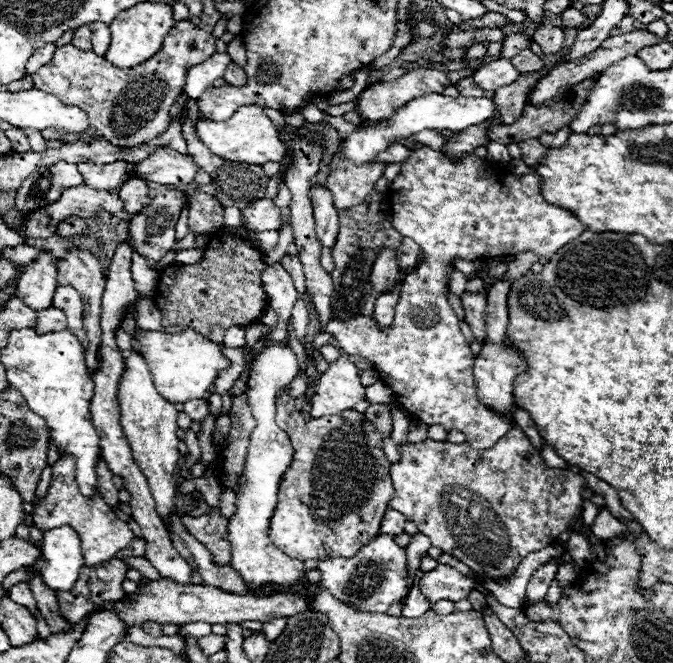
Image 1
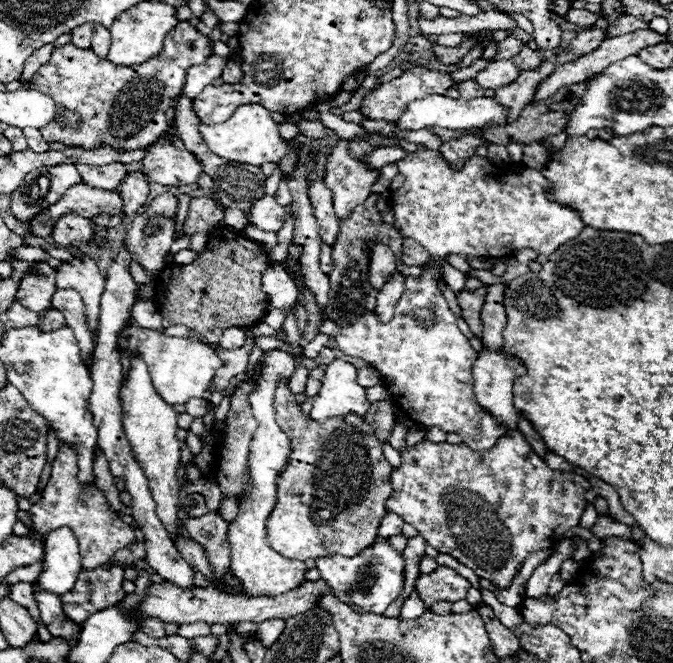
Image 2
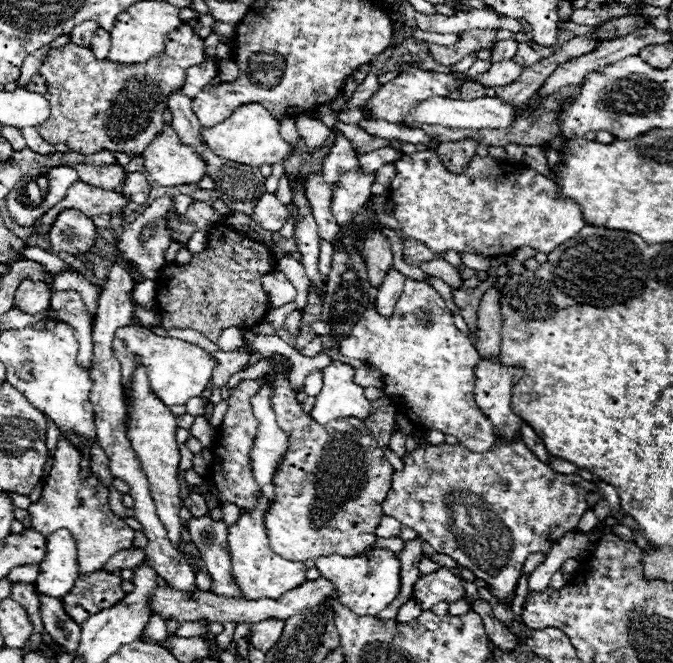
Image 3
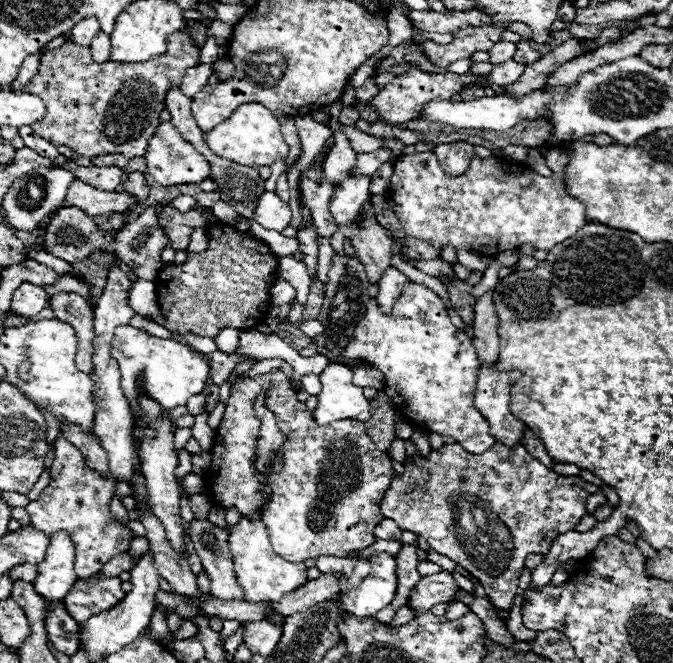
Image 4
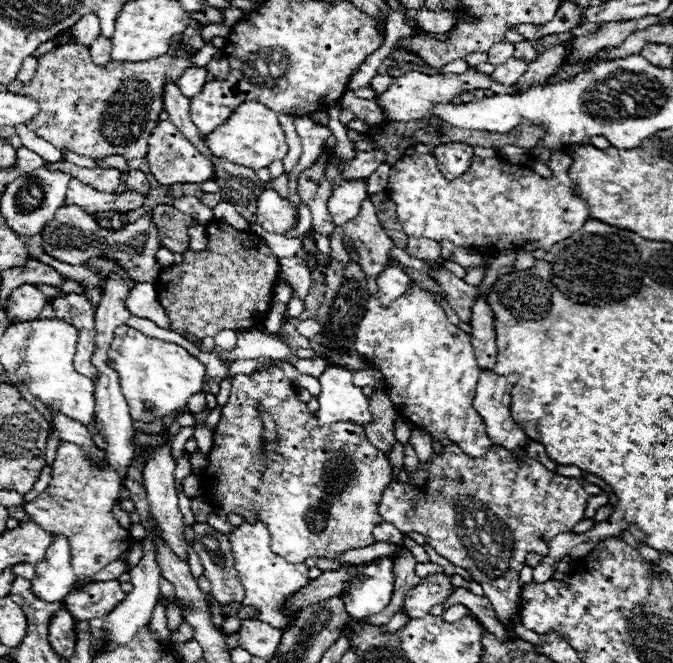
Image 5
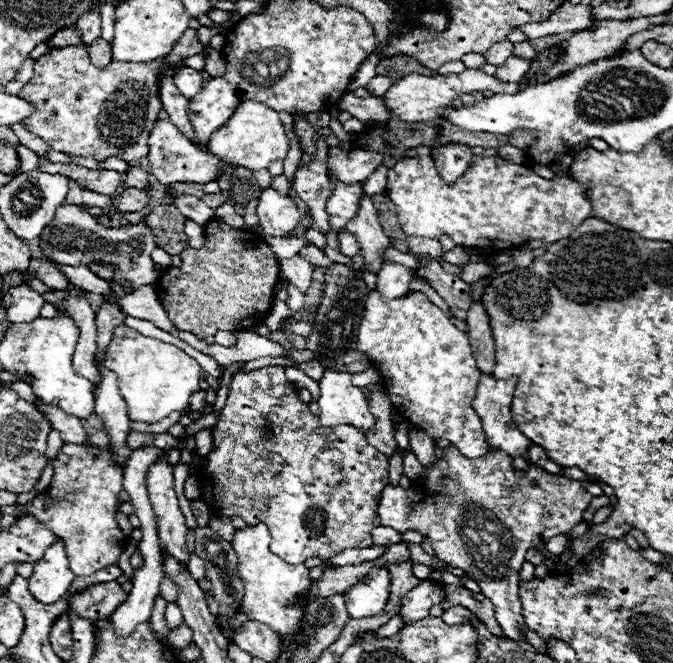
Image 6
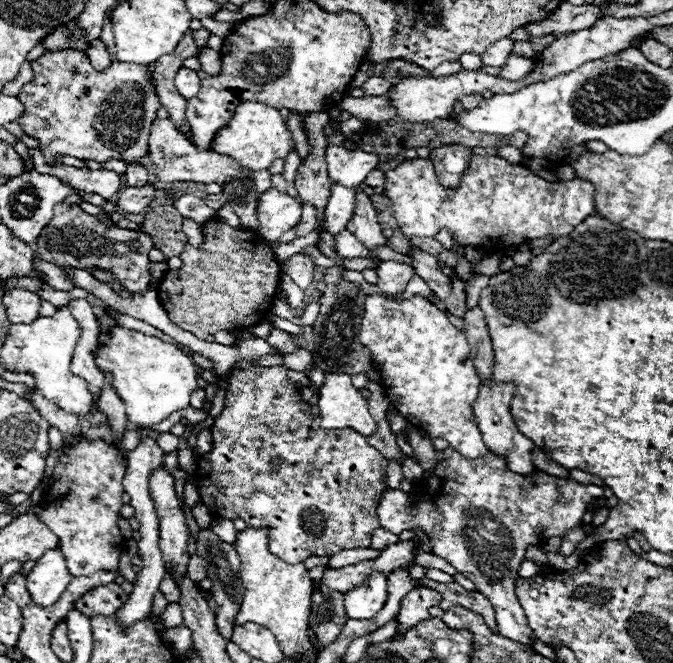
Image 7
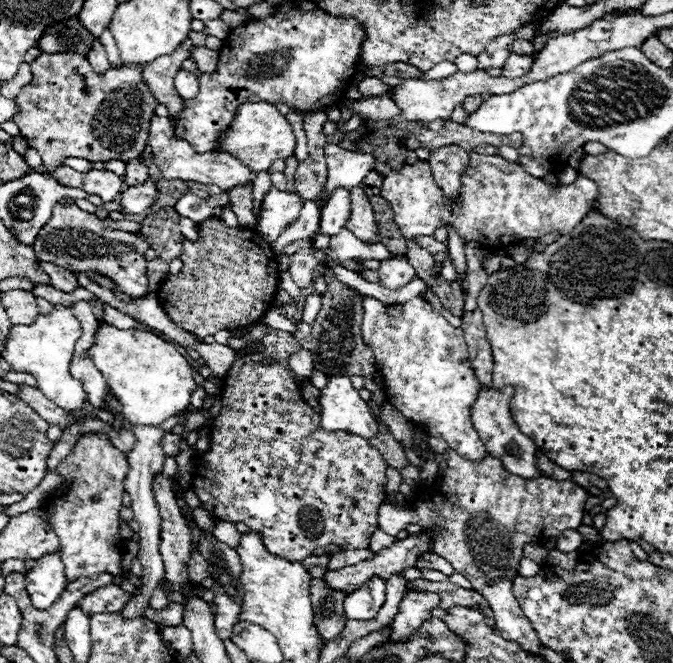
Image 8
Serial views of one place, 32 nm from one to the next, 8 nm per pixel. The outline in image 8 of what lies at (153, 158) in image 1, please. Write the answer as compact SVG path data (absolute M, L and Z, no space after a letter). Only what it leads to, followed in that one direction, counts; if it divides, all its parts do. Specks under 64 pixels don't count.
M152 116L150 122L150 146L154 148L154 162L162 172L162 178L176 178L176 180L192 180L200 184L216 184L222 190L238 188L252 184L256 180L256 172L248 170L238 158L232 158L230 154L220 154L220 152L206 152L206 154L196 154L188 142L178 140L172 132L172 124L164 116Z

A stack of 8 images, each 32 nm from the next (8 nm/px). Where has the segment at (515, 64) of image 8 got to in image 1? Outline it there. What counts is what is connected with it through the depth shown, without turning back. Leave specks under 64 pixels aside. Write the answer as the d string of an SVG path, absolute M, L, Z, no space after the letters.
M498 58L498 60L486 62L486 64L474 74L474 82L476 82L482 90L498 90L498 88L502 88L502 86L508 86L508 84L516 82L518 76L520 76L520 72L512 66L510 60Z

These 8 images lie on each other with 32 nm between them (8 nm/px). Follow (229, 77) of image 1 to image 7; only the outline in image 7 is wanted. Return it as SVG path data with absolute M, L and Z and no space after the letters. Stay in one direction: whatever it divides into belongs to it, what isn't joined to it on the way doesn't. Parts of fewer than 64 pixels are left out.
M200 48L196 56L200 60L202 72L206 72L206 74L220 74L220 54L216 50Z

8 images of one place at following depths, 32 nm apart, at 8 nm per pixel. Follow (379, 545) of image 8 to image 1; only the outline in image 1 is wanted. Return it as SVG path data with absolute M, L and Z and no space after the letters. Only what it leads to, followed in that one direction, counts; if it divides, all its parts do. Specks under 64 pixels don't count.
M388 508L380 526L380 534L400 534L404 530L404 522L406 518L400 512Z

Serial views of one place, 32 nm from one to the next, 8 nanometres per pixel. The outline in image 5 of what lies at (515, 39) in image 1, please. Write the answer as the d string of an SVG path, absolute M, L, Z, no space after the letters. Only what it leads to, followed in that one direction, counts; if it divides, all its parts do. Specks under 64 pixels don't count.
M498 42L496 46L492 46L492 50L486 52L488 54L488 62L498 66L498 64L504 64L508 58L514 56L514 44L510 42Z

